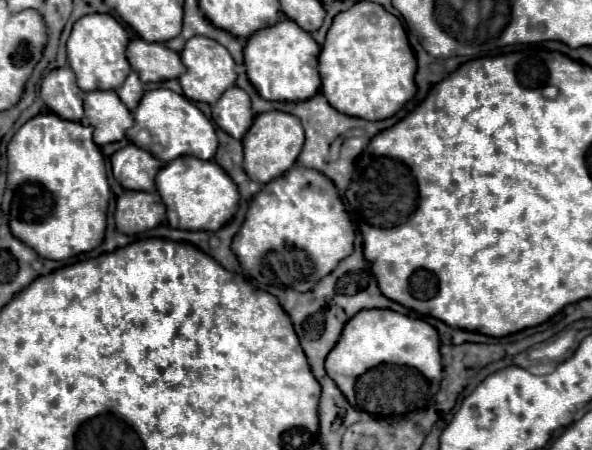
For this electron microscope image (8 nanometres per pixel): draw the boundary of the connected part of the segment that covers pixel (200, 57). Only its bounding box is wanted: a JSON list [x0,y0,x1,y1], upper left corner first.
[180,37,236,103]

